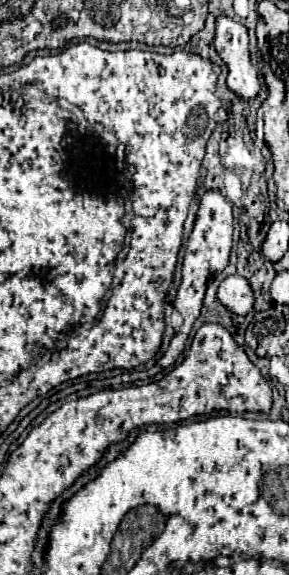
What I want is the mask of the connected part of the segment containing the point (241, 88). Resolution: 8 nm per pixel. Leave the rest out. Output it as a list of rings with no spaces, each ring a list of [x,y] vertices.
[[[218,16],[214,48],[228,64],[228,88],[244,100],[256,98],[260,92],[260,80],[256,68],[250,62],[246,26],[228,16]]]

